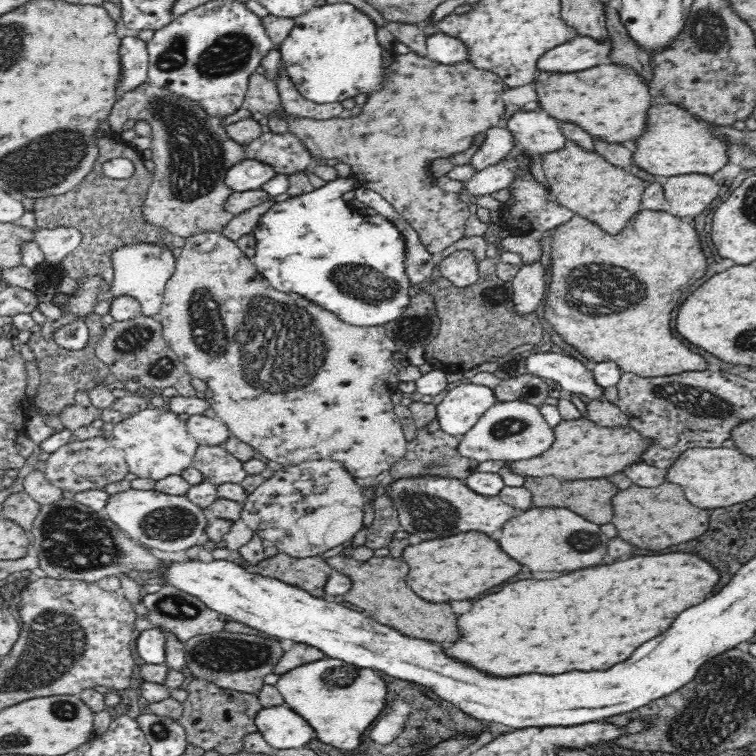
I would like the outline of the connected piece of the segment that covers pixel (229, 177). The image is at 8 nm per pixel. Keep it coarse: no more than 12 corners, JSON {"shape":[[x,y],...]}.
{"shape":[[244,159],[228,168],[232,192],[260,189],[276,176],[268,164]]}

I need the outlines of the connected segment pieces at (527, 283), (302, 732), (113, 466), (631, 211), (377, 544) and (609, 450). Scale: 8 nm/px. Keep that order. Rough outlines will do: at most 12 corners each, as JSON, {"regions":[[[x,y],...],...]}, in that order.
{"regions":[[[540,262],[511,280],[514,311],[534,314],[546,294]],[[262,707],[254,723],[272,748],[300,748],[315,738],[300,713]],[[101,436],[49,454],[44,477],[73,494],[128,474],[121,452]],[[568,140],[540,157],[550,193],[618,234],[648,184]],[[388,495],[372,502],[374,520],[366,546],[388,546],[401,530],[396,507]],[[562,420],[548,452],[506,467],[558,480],[602,478],[638,462],[634,427]]]}

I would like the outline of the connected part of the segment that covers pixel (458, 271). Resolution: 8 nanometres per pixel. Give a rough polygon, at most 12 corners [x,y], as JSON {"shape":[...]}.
{"shape":[[468,250],[437,258],[440,276],[464,288],[478,280]]}

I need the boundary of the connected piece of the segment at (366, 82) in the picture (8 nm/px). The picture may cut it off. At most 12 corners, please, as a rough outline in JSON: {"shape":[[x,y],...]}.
{"shape":[[352,4],[294,19],[277,46],[315,104],[385,87],[376,24]]}

